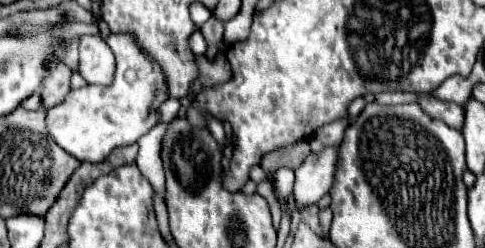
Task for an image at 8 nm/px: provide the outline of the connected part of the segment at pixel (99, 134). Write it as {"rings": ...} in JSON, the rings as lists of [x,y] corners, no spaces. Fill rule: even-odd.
{"rings":[[[110,34],[105,40],[115,57],[112,84],[72,90],[64,104],[50,108],[46,114],[48,134],[80,162],[100,162],[112,148],[134,144],[158,124],[156,110],[166,100],[166,80],[160,66],[132,44],[131,34]]]}

